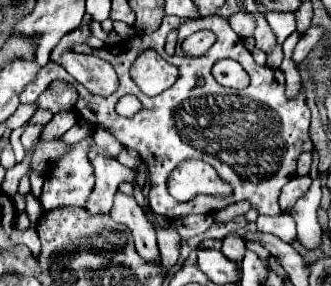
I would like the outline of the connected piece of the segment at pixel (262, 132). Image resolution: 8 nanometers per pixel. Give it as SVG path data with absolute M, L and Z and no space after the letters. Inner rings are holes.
M166 16L160 28L154 30L152 34L136 34L128 38L128 48L126 44L120 44L120 46L96 50L96 54L108 60L118 74L120 86L112 96L108 98L92 96L56 62L48 62L34 82L28 84L20 95L20 100L34 102L54 80L70 82L78 90L74 114L78 116L78 122L84 122L92 128L92 132L84 140L70 144L68 152L60 156L58 164L54 164L54 168L50 170L50 176L46 176L40 194L40 202L46 210L62 208L62 206L86 206L86 200L94 190L94 174L92 174L92 164L86 158L86 150L90 150L94 144L92 140L94 132L98 128L106 128L126 148L136 150L148 162L150 182L152 182L150 208L156 214L162 214L166 218L178 218L186 214L208 214L224 208L222 198L218 196L214 198L196 196L186 204L180 204L170 196L168 174L182 160L202 160L206 164L212 164L212 168L218 170L218 176L222 176L222 180L228 180L228 184L234 188L234 196L224 198L228 204L238 200L250 200L260 214L276 216L282 212L278 206L278 194L282 186L296 176L298 156L314 148L308 132L310 108L306 104L306 88L302 86L296 98L286 98L284 72L270 66L258 66L252 60L250 52L246 50L242 38L228 24L228 20L224 20L222 16L210 16L200 20L182 20L178 16ZM198 28L210 28L218 36L218 40L202 58L184 58L180 50L180 40L184 40L188 34L196 32ZM172 30L178 32L178 46L176 46L176 54L170 56L170 64L176 64L180 68L178 80L174 82L174 86L170 86L166 92L158 94L156 98L142 96L142 92L138 90L138 86L132 82L128 74L128 68L136 58L136 50L154 48L158 50L158 54L166 54L164 42ZM220 58L234 58L242 66L250 66L250 86L246 90L224 88L212 78L210 68ZM200 78L206 78L206 84L202 88L198 84ZM124 94L134 94L142 102L142 108L132 118L122 118L114 110L118 98Z

